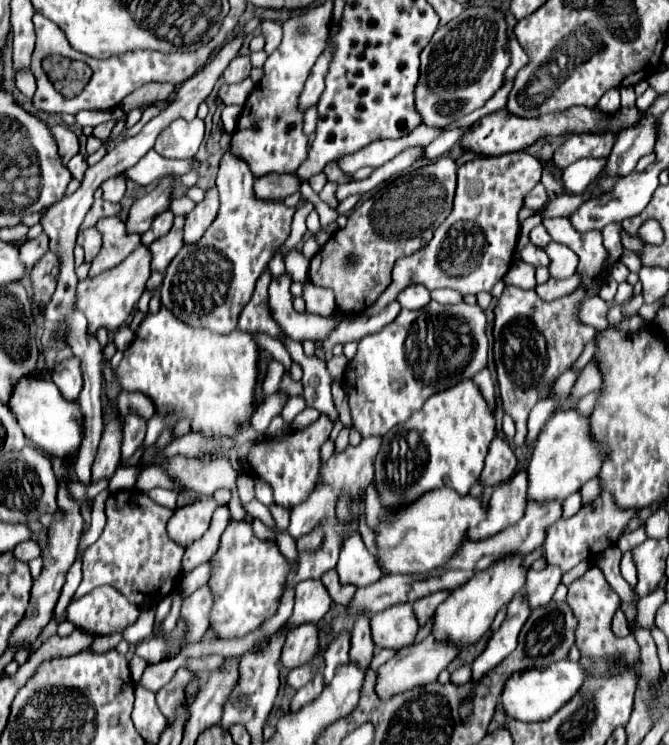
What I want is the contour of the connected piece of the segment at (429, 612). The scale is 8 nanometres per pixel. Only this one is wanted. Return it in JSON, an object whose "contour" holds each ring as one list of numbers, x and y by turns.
{"contour":[[441,590,413,603,413,611,420,628,434,615,436,608,450,595,450,592,450,590]]}

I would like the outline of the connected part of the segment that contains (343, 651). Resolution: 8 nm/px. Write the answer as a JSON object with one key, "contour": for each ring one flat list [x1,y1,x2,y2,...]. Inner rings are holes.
{"contour":[[348,634,334,636,328,650,322,654,322,660,324,660,324,670,322,670,324,684,330,684,330,680,334,678,334,674,338,670,338,666,348,664,348,660,350,660,348,650,350,650,350,636]]}

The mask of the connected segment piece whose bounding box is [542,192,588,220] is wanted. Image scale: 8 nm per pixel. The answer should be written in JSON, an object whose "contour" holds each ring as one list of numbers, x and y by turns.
{"contour":[[588,192,580,194,580,196,558,196,554,200,550,200,542,212,542,220,546,218,554,218,554,216,570,216,576,212,576,208,580,208,584,202,588,200]]}

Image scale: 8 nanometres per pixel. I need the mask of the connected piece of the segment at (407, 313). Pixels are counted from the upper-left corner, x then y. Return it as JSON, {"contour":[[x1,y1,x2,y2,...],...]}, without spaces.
{"contour":[[430,302,426,308,422,310,406,310,402,308,398,318,394,322,390,322,388,326,384,326,378,334,370,334,370,336,364,336,358,344,358,354,356,358,348,364,346,372,344,372,344,388,348,392,348,402,350,402,350,412,352,412,352,426,362,434,362,438,368,438,368,436,384,436,390,428,394,428,396,424,402,424,404,420,408,420,408,416,416,410,420,410,424,406,424,402,436,394,436,392,442,392,446,388,452,388,456,386,458,382,462,380,468,380,472,378,474,374,478,374,480,370,484,370,488,364,488,334,486,334,486,314,484,310,476,304,476,306,470,306,466,302,460,302,460,304,438,304,438,302]]}

